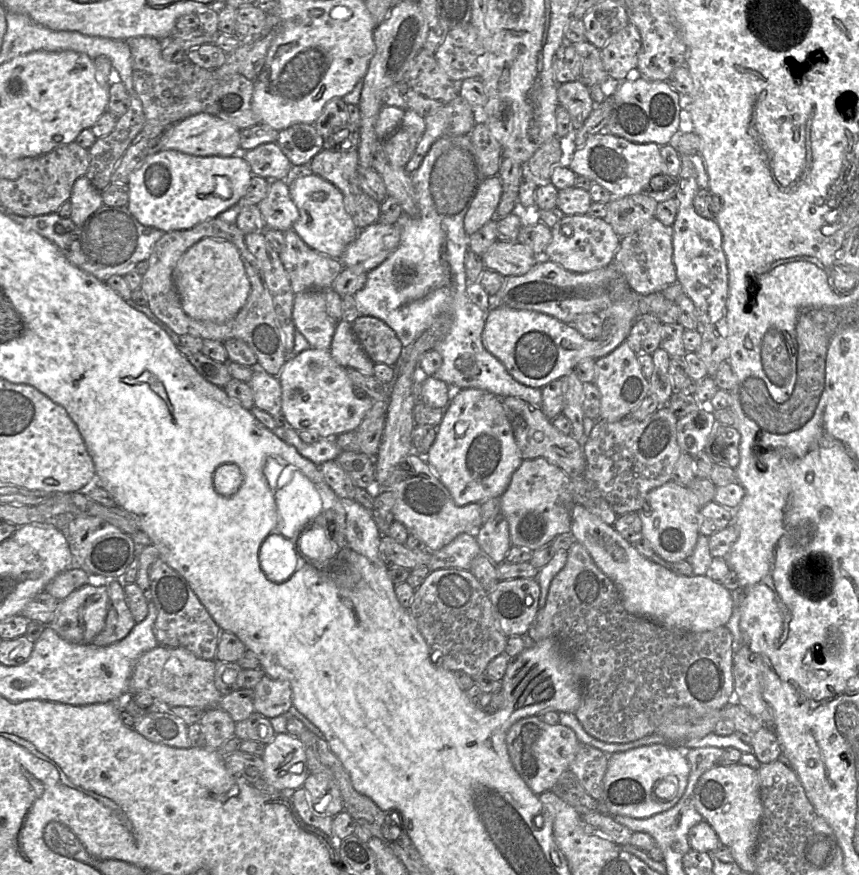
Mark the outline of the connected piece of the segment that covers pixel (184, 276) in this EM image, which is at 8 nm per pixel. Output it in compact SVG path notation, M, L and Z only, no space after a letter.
M203 238L190 247L174 269L174 283L184 311L193 319L223 324L245 305L251 284L237 246L225 239Z

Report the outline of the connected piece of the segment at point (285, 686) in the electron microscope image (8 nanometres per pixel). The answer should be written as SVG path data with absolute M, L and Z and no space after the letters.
M264 675L254 690L255 712L271 719L287 715L292 707L292 687L286 680L275 680Z

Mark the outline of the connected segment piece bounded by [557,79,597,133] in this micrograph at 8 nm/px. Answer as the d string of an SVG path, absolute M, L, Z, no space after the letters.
M580 79L558 85L557 97L559 104L570 114L573 133L582 127L597 105L591 98L589 88Z

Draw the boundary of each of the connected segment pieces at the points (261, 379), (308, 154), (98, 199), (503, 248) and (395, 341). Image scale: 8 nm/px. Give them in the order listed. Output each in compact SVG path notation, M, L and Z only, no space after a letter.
M259 366L253 367L253 370L248 384L253 392L255 406L273 417L278 416L282 413L282 389L278 378Z
M298 123L279 131L277 143L294 166L309 165L324 149L324 139L314 124Z
M86 175L75 181L70 201L72 204L70 219L76 226L83 225L104 204L102 192L94 187Z
M497 240L482 256L484 267L502 276L517 276L527 273L535 264L533 251L516 242Z
M360 316L352 328L366 355L373 363L394 366L403 350L395 331L384 321L373 316Z

